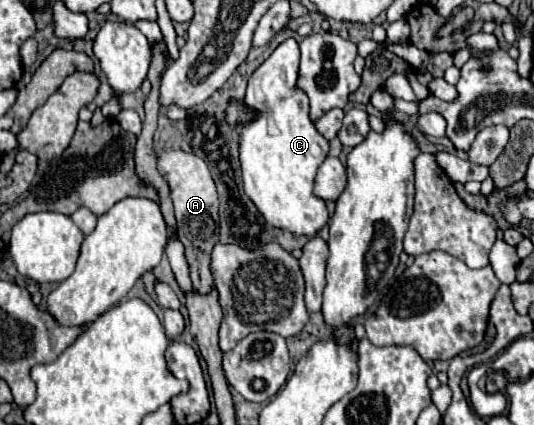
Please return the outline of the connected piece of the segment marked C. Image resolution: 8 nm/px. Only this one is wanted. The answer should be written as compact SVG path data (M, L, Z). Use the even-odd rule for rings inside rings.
M287 39L249 77L249 87L243 101L257 111L257 119L241 127L239 159L245 193L261 211L265 221L271 227L313 237L329 221L325 201L313 193L315 173L329 153L329 141L319 135L311 123L305 93L293 89L297 69L299 45L295 39Z

